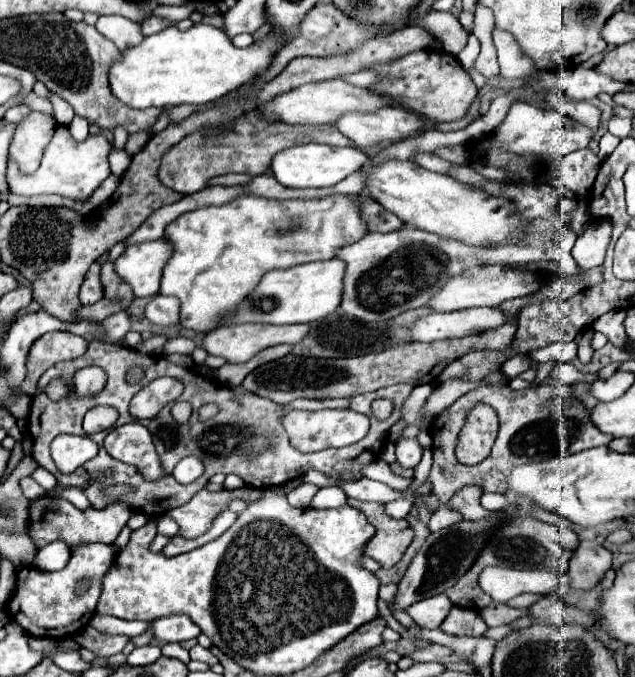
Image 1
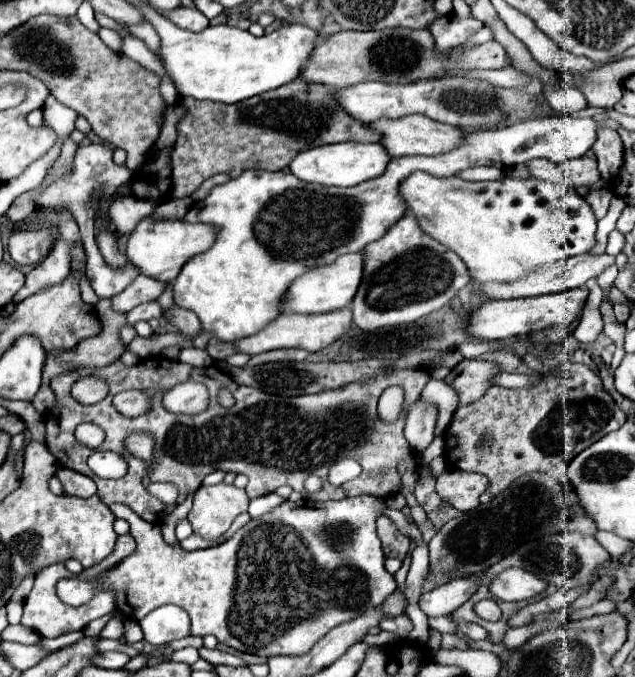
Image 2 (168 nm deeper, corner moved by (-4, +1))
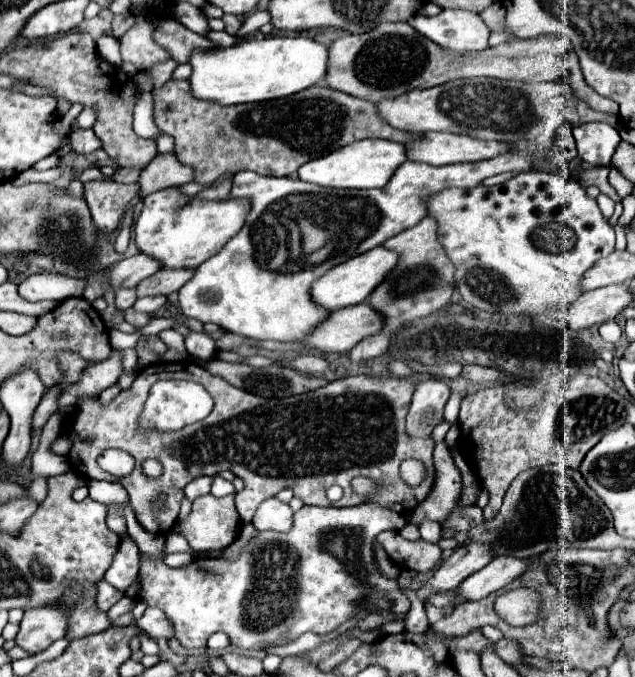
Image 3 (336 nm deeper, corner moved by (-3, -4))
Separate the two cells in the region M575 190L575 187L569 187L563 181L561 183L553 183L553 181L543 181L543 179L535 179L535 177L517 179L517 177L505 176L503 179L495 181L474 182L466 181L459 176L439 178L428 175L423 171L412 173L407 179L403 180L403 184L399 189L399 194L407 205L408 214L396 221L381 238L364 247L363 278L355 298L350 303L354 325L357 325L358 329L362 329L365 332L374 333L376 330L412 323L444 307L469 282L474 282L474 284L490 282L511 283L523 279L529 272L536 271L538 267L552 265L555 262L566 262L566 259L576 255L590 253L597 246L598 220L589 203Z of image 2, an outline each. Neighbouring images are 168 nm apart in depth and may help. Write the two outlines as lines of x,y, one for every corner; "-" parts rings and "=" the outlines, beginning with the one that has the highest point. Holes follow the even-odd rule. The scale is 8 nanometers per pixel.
416,171
403,180
399,194
405,200
408,214
418,219
422,231
445,245
467,266
474,284
511,283
526,277
538,267
566,262
576,255
590,253
597,246
598,220
585,198
567,183
543,179
517,179
505,176
489,182
466,181
462,177
433,177
=
406,214
381,238
364,247
363,278
355,298
350,303
354,325
365,332
374,333
376,330
412,323
444,307
469,282
470,273
459,255
424,233
413,214

